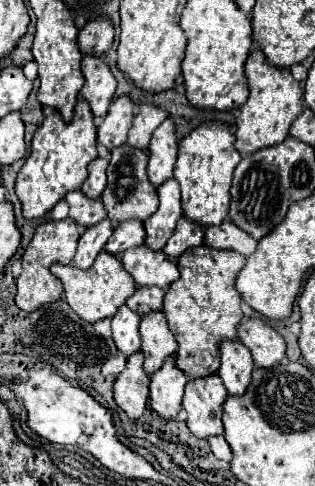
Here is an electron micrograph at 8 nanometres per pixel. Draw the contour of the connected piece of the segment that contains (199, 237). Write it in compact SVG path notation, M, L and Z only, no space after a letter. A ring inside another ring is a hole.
M181 218L175 234L167 240L163 254L167 258L177 258L183 252L201 244L203 244L203 228L199 228L199 224L191 224L187 218Z

